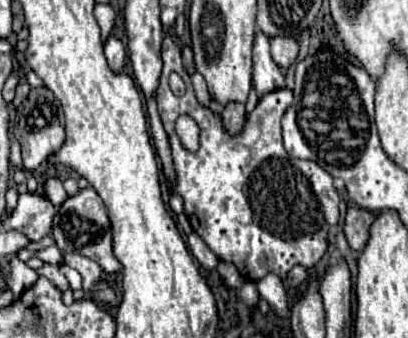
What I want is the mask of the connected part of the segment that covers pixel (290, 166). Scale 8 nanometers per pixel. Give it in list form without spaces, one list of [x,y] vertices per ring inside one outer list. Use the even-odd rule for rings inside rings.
[[[165,37],[163,75],[161,75],[159,93],[157,93],[157,105],[159,105],[159,113],[171,141],[171,151],[173,151],[175,177],[173,177],[173,185],[169,185],[169,191],[183,197],[185,215],[189,217],[189,223],[195,229],[195,233],[209,245],[209,249],[221,261],[231,261],[239,269],[245,281],[259,281],[267,273],[275,273],[281,279],[285,279],[287,273],[295,265],[313,267],[327,251],[329,227],[339,221],[339,195],[333,187],[333,177],[325,169],[321,169],[315,161],[291,159],[283,147],[281,117],[291,107],[291,103],[293,103],[293,93],[289,89],[281,89],[281,91],[273,91],[265,95],[257,103],[255,111],[251,113],[251,121],[245,123],[243,133],[237,137],[231,137],[229,133],[223,131],[221,117],[217,117],[211,109],[201,107],[199,101],[195,99],[191,79],[181,65],[181,51],[173,37]],[[171,71],[179,73],[179,77],[187,85],[187,93],[183,97],[175,97],[173,91],[169,89],[167,77]],[[179,115],[193,117],[197,125],[201,127],[199,149],[195,153],[187,151],[175,133],[175,121]]]

